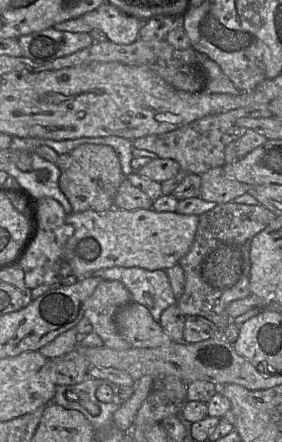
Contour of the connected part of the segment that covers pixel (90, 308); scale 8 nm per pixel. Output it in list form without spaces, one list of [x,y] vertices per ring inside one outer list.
[[[105,279],[85,301],[84,317],[89,319],[104,346],[115,350],[133,348],[119,333],[114,321],[117,310],[131,301],[131,294],[124,284]]]

